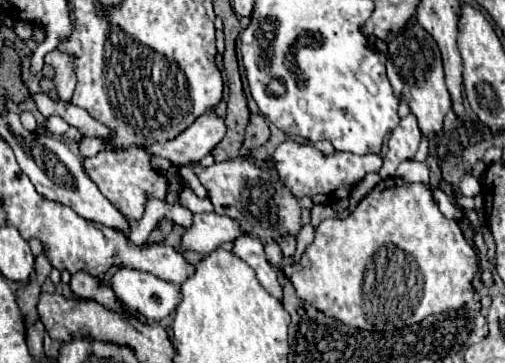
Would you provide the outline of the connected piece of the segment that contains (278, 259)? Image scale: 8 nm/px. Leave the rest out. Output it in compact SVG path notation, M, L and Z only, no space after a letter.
M270 241L270 243L266 243L266 247L264 247L264 251L266 251L266 259L270 261L270 265L280 265L282 263L282 259L284 259L284 255L282 255L282 249L278 247L278 243L274 243L274 241Z

